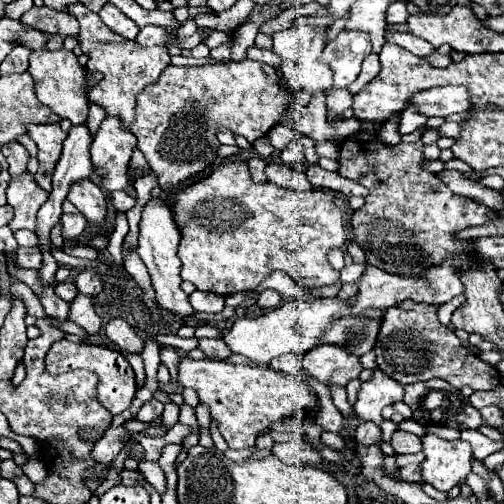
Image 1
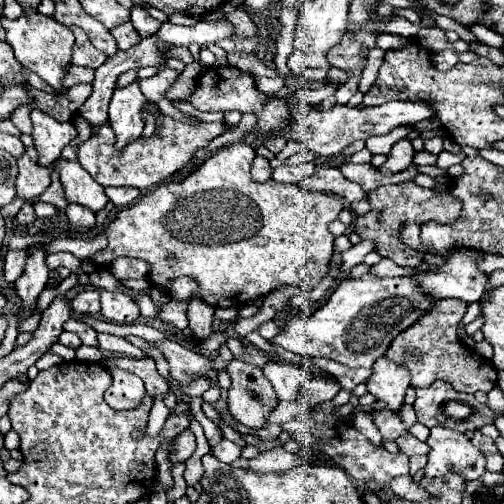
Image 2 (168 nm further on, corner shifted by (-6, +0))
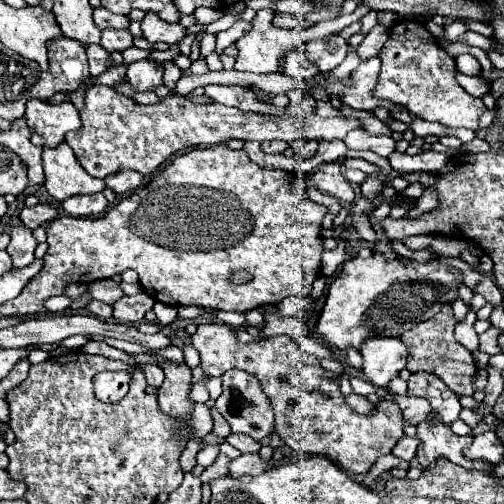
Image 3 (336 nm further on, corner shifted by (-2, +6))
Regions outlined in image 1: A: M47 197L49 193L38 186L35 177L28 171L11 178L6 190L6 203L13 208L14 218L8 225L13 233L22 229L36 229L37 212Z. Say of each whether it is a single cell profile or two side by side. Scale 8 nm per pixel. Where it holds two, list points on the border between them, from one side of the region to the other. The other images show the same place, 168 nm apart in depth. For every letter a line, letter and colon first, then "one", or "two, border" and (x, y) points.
A: one

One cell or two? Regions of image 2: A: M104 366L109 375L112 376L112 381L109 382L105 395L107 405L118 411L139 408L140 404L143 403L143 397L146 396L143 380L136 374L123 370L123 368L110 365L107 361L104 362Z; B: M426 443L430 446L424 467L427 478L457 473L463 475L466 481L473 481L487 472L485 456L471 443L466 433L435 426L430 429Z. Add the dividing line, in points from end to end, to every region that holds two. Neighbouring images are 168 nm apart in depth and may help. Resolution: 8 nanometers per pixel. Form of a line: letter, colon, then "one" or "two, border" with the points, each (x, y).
A: one
B: one

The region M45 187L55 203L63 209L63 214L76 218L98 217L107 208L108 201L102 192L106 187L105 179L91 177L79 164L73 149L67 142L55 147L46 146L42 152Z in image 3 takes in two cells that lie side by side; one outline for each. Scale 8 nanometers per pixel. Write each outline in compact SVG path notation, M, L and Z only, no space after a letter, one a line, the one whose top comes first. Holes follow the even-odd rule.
M65 141L55 147L44 147L42 163L42 186L59 205L71 196L93 195L106 187L105 179L91 177L85 172Z
M103 192L93 195L71 196L60 205L63 214L76 218L98 217L107 208L108 201Z

